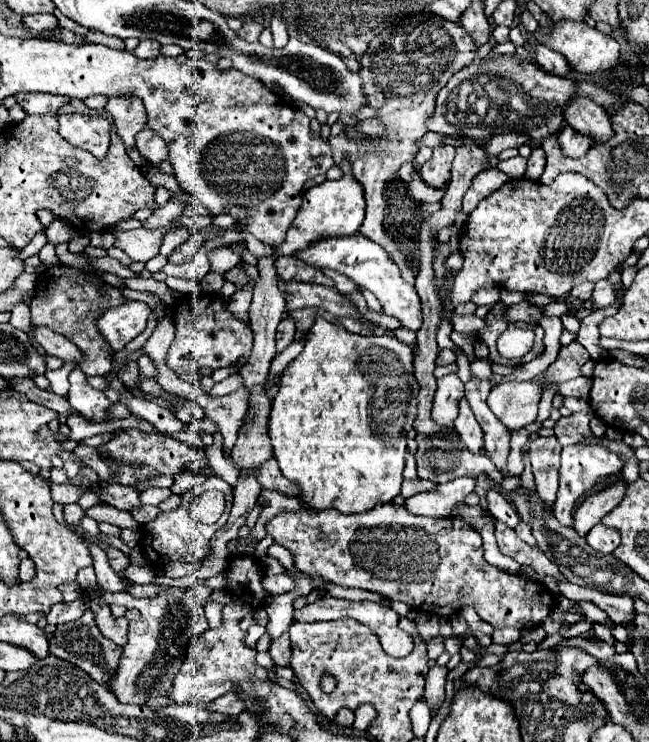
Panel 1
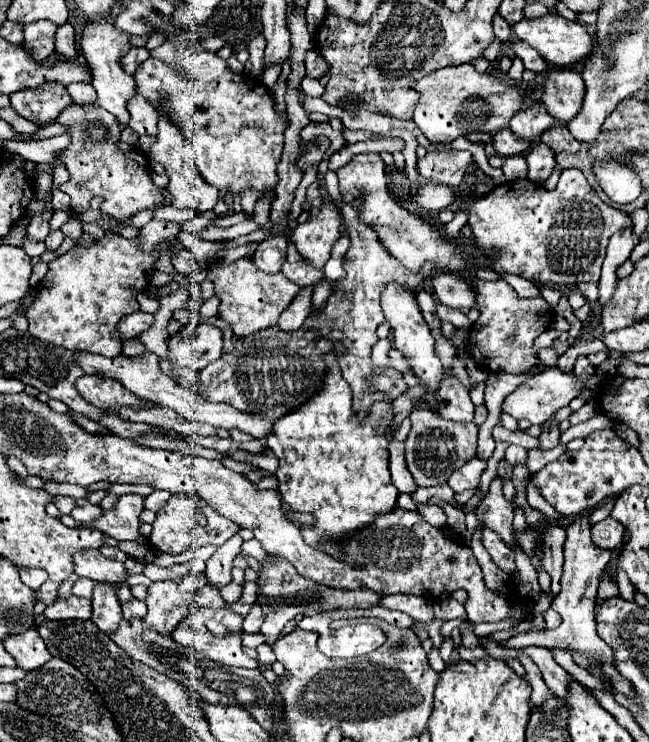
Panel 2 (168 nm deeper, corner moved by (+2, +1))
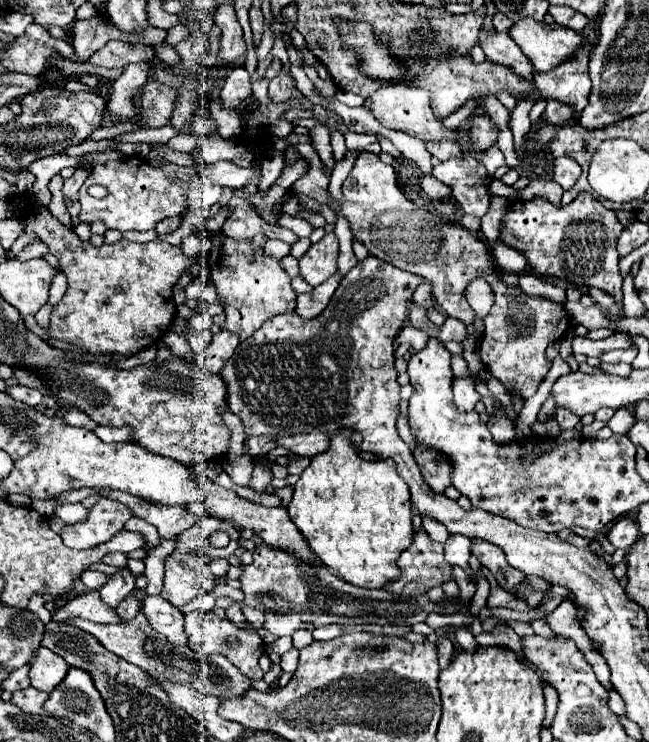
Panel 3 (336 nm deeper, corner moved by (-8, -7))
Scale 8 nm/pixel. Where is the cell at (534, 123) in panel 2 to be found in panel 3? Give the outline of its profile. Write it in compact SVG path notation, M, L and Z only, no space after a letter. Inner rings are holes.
M548 100L548 106L546 106L546 114L544 114L546 122L548 124L556 124L556 126L562 126L562 124L568 124L576 118L576 112L572 106L568 104L560 104L558 100Z

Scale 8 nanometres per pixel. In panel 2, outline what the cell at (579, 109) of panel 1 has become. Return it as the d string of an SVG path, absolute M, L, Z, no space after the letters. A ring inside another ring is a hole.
M552 72L544 84L542 102L548 114L558 122L570 122L578 116L586 86L578 72Z

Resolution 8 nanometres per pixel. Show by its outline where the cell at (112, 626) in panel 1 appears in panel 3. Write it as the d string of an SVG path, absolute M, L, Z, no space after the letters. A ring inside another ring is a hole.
M120 568L116 574L112 574L108 578L108 582L100 588L100 596L106 604L110 604L112 608L116 608L120 604L120 600L126 598L126 594L130 594L134 590L134 580L136 576L128 570L128 568Z

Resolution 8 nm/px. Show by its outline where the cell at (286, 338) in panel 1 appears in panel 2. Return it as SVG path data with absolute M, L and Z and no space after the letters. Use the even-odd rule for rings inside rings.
M302 288L300 294L292 300L292 304L280 314L278 328L282 332L292 332L292 330L300 328L302 322L310 314L310 300L312 300L312 290L310 288Z

